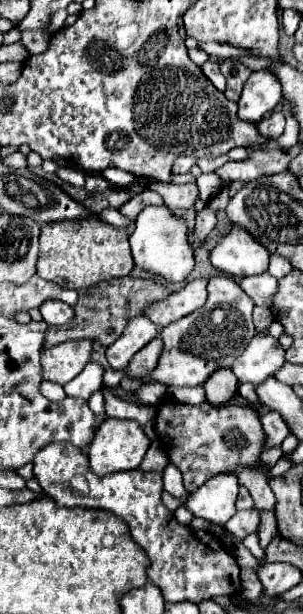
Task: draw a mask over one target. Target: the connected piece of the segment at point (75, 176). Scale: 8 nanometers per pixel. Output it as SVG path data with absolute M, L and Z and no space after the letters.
M62 166L56 170L56 174L68 182L68 184L74 184L74 186L84 186L84 180L86 180L86 174L80 170L80 168L72 168L72 166Z

